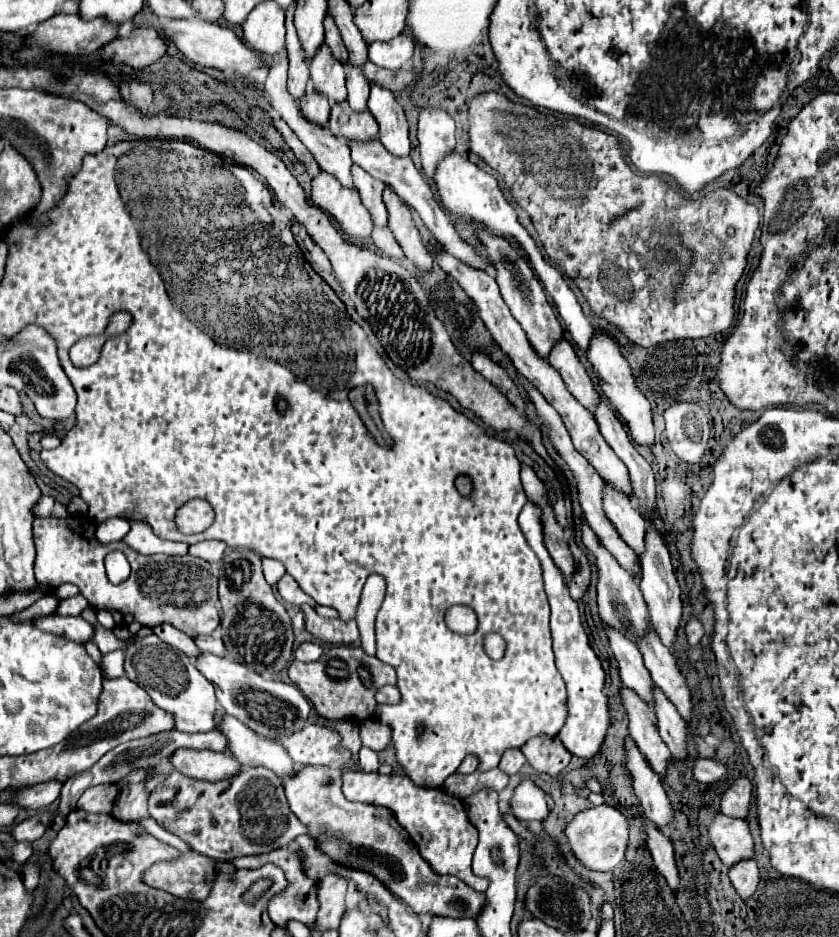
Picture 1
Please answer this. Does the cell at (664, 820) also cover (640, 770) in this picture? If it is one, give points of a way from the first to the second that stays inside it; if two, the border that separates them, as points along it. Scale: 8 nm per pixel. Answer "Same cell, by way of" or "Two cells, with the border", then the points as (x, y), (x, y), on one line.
Same cell, by way of (652, 795)

